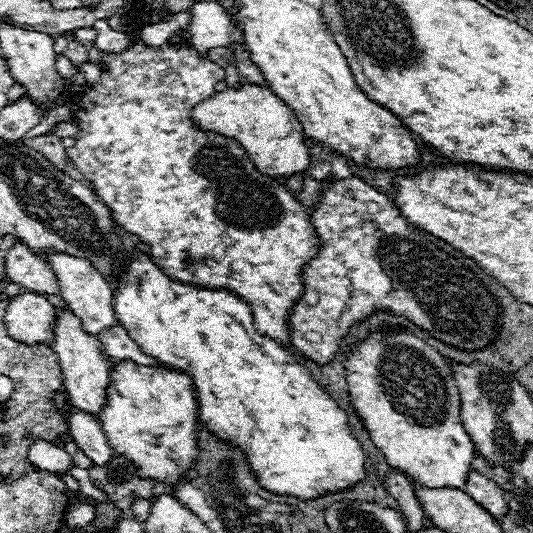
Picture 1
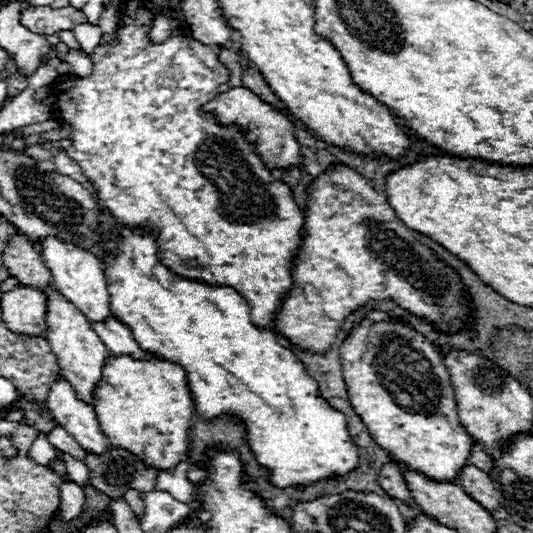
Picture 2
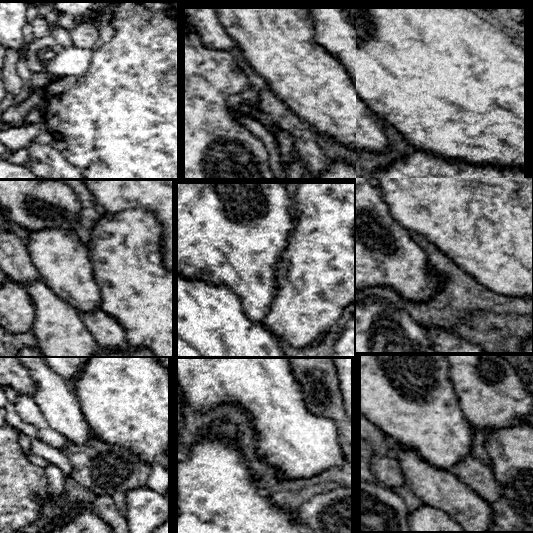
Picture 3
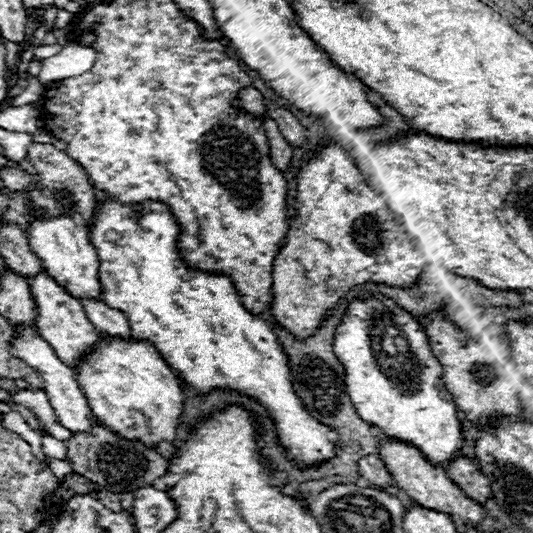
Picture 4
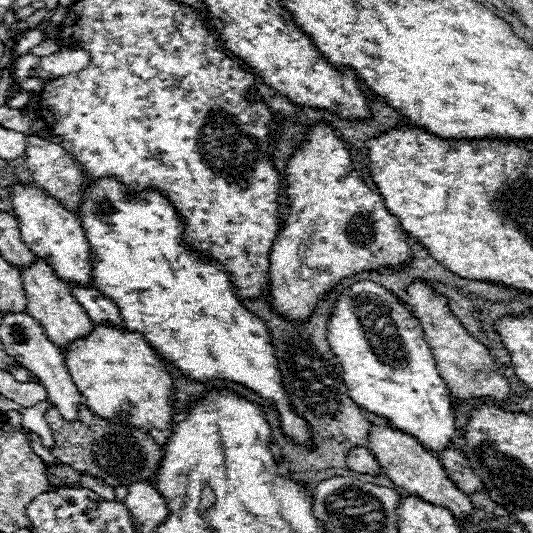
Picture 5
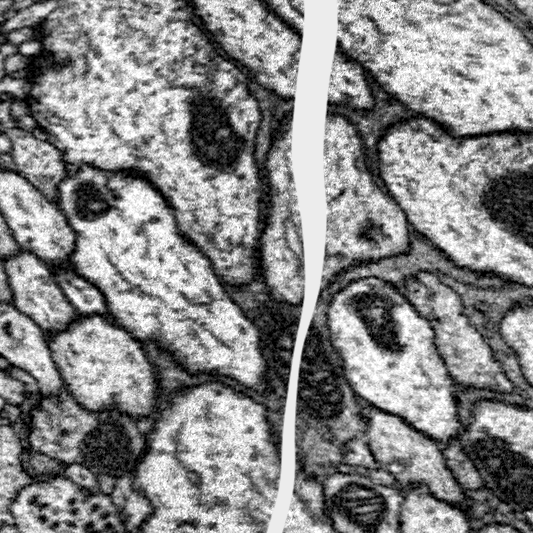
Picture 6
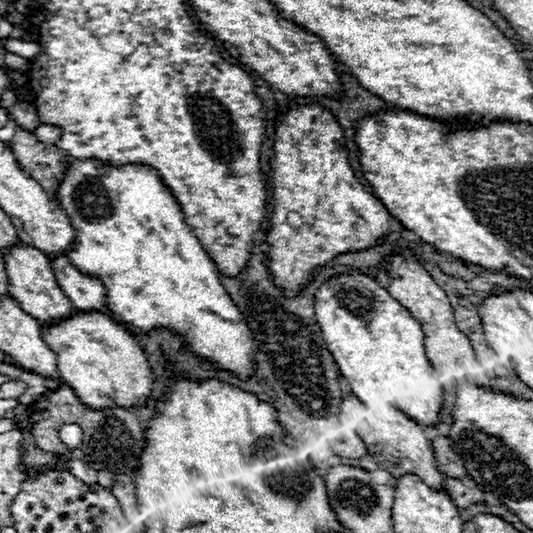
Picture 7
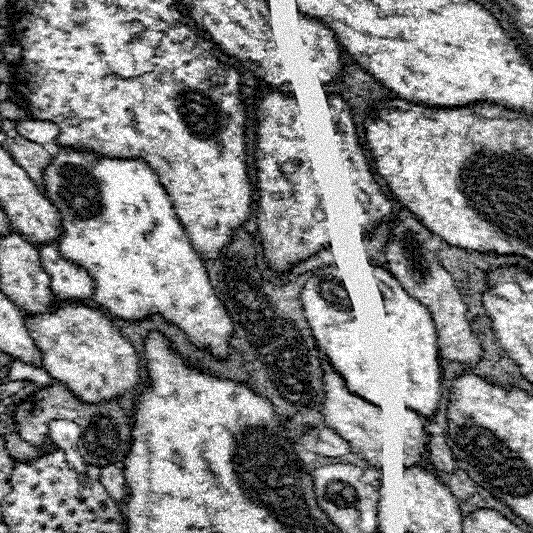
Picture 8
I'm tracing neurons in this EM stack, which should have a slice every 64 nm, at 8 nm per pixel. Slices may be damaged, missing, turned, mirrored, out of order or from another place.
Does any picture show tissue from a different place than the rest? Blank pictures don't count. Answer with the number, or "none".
none

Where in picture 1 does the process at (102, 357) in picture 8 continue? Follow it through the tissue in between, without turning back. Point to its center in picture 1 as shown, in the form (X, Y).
(152, 416)

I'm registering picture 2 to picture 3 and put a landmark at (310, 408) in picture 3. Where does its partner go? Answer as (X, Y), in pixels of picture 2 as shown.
(315, 405)

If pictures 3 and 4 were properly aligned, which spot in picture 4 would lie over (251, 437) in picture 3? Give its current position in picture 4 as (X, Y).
(258, 437)

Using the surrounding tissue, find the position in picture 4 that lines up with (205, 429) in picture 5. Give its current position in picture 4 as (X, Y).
(207, 432)

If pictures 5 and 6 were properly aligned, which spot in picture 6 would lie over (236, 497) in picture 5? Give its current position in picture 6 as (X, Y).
(227, 496)

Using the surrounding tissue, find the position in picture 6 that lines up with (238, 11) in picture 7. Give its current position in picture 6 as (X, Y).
(233, 8)

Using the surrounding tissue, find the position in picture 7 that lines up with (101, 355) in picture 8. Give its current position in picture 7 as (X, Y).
(108, 355)

